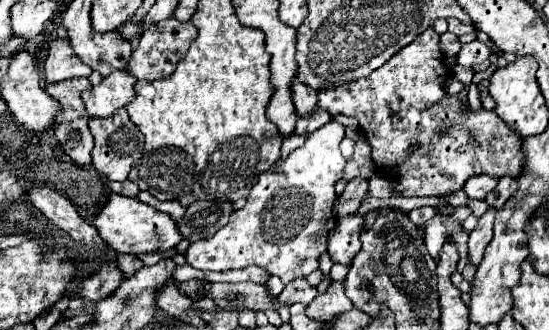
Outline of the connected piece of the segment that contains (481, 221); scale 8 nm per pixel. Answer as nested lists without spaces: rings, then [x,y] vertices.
[[[490,206],[488,212],[484,212],[484,214],[478,218],[478,226],[476,226],[474,232],[470,234],[470,240],[468,240],[468,256],[470,256],[472,266],[478,266],[478,264],[480,264],[482,254],[484,254],[486,246],[488,246],[490,240],[492,240],[494,214],[496,214],[496,208]]]

